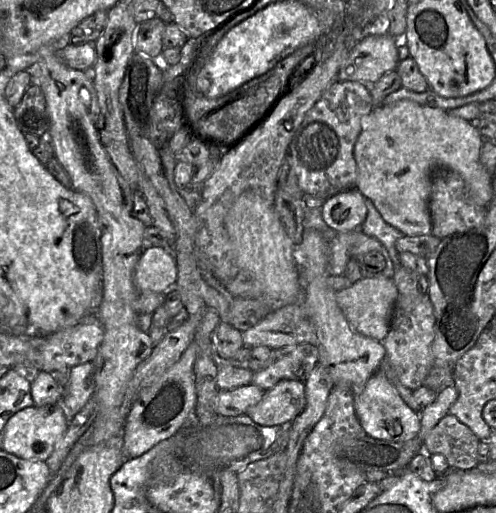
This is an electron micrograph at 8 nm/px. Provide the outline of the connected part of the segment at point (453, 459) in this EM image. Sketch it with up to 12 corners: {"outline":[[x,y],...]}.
{"outline":[[445,415],[422,450],[442,454],[450,470],[478,465],[480,440]]}

